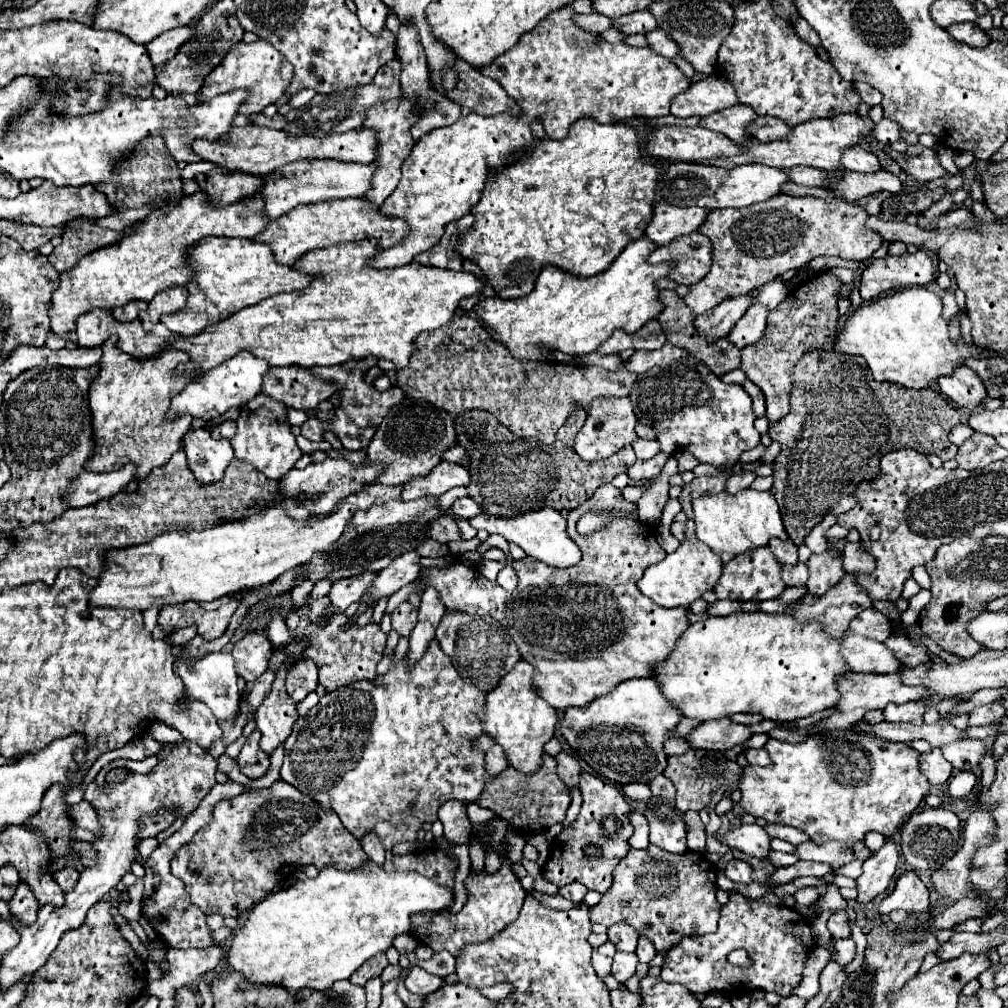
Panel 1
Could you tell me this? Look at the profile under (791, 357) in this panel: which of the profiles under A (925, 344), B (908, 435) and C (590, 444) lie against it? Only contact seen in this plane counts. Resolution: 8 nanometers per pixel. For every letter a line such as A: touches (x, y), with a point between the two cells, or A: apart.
A: touches (834, 336)
B: touches (791, 381)
C: apart

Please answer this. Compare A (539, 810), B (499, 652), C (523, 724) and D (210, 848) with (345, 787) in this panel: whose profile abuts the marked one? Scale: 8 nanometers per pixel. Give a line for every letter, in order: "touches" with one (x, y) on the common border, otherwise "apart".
A: touches (480, 792)
B: touches (456, 668)
C: touches (481, 712)
D: touches (321, 807)

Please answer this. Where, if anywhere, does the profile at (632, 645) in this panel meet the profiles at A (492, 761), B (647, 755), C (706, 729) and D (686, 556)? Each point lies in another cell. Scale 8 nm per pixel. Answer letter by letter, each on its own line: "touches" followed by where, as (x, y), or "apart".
A: apart
B: touches (605, 693)
C: apart
D: touches (650, 597)

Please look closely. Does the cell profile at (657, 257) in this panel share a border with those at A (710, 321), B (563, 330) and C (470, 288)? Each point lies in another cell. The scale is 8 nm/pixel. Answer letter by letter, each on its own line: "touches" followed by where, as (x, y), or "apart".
A: apart
B: touches (659, 263)
C: apart

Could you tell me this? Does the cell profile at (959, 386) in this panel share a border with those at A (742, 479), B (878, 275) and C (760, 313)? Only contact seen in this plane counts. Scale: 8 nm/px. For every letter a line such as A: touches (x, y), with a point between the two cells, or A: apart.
A: apart
B: apart
C: apart

